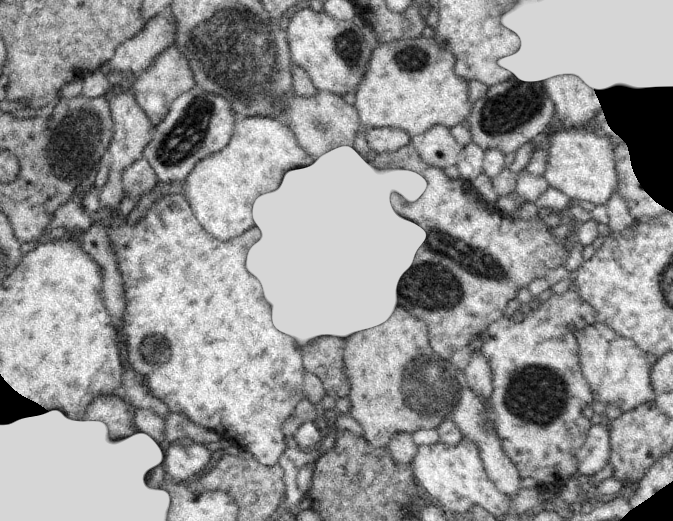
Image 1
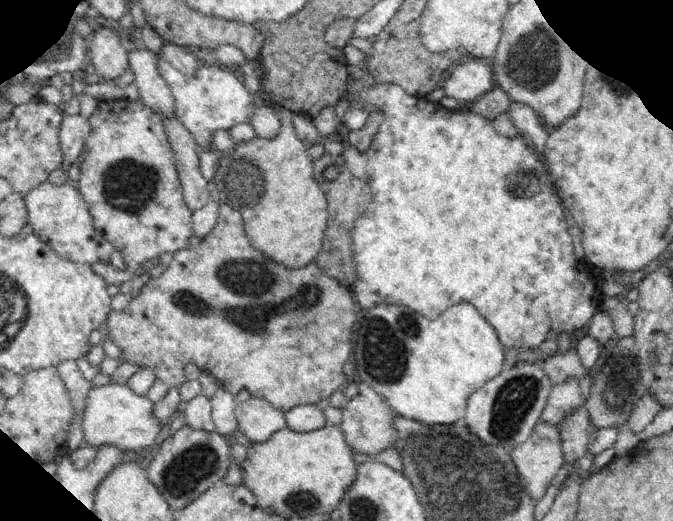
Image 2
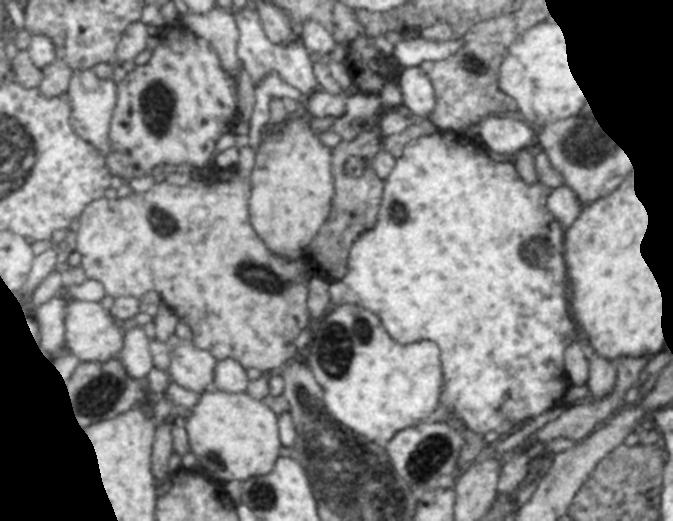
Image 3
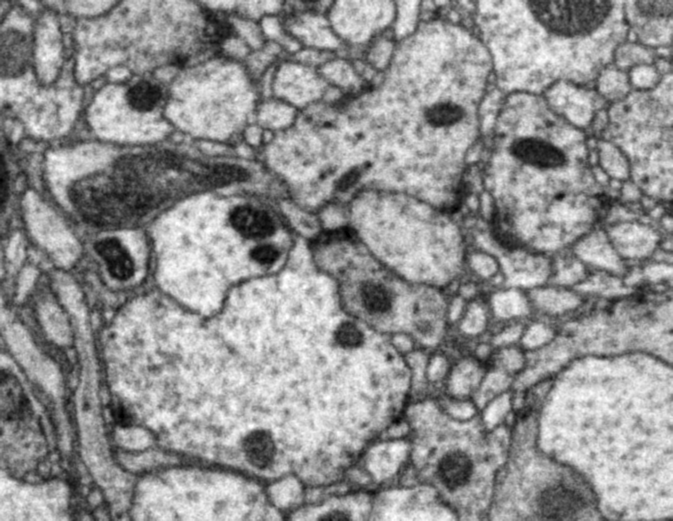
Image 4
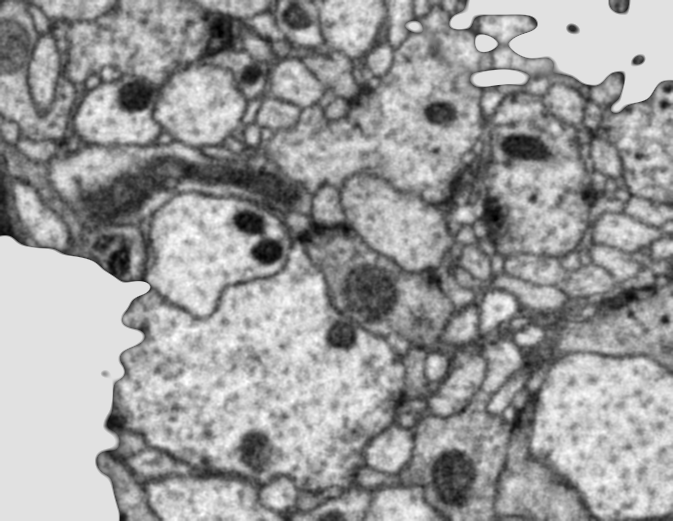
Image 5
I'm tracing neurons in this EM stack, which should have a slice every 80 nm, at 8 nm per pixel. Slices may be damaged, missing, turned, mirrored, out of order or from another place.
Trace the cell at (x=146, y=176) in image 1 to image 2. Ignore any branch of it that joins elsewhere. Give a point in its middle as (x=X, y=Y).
(x=561, y=367)

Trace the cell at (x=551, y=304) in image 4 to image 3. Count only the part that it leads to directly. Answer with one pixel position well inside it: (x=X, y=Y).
(x=276, y=22)

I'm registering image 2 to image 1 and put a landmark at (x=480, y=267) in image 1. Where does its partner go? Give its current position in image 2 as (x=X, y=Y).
(x=202, y=300)

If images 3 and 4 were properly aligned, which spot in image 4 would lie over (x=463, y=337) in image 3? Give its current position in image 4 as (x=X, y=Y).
(x=214, y=344)

